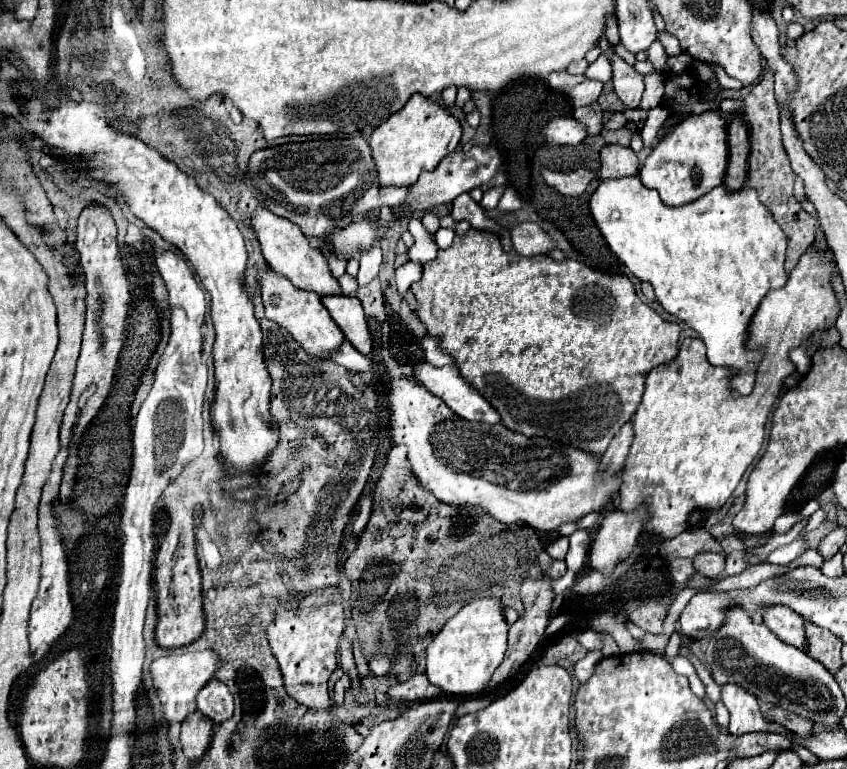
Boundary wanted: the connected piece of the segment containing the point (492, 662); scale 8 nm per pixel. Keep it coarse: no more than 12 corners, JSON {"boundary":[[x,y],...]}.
{"boundary":[[498,598],[468,602],[430,642],[428,680],[480,696],[504,660]]}

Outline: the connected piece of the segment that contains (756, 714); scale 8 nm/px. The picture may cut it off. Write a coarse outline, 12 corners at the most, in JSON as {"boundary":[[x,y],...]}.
{"boundary":[[738,684],[722,688],[728,732],[790,733],[768,722],[758,700]]}

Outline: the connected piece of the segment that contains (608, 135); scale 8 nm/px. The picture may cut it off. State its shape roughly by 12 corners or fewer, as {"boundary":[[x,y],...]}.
{"boundary":[[628,128],[616,132],[602,130],[606,144],[630,146]]}

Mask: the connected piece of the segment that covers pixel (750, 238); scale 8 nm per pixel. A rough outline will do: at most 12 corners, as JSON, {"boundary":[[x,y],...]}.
{"boundary":[[754,188],[590,198],[618,260],[750,394],[787,238]]}

